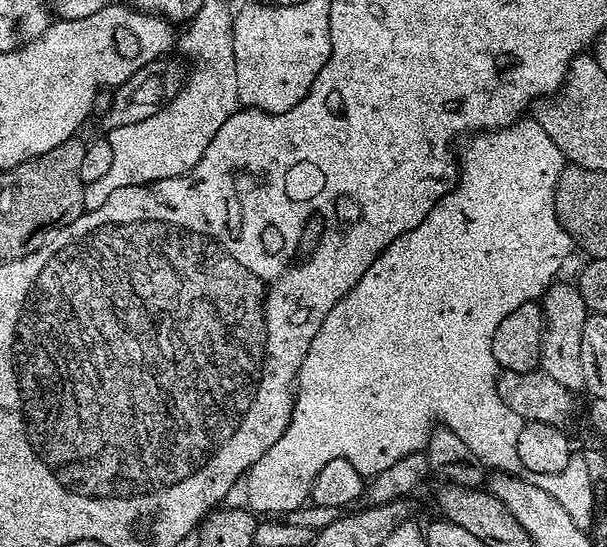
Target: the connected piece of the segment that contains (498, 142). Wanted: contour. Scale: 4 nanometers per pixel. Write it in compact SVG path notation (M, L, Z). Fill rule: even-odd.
M534 117L523 118L508 127L482 131L471 139L474 140L471 141L470 148L460 155L460 174L450 194L445 195L430 210L428 217L424 217L424 221L420 221L416 229L396 237L396 241L392 241L392 245L388 245L380 253L380 257L376 257L372 265L368 265L368 273L360 277L358 284L343 299L336 301L336 305L332 305L332 313L324 317L324 325L320 325L320 333L312 337L312 345L308 345L308 353L298 370L294 408L290 410L288 425L280 441L276 441L272 449L268 449L268 453L264 453L264 457L260 457L260 461L256 461L256 465L252 465L244 476L247 499L245 502L251 512L262 517L278 517L298 507L307 506L312 481L316 473L324 469L324 465L328 465L328 461L343 459L364 477L378 475L384 469L388 469L388 465L396 465L400 457L408 457L425 448L430 441L432 430L430 422L433 419L438 422L435 424L456 433L456 437L460 437L460 441L464 441L464 445L472 449L472 453L483 468L495 467L493 469L495 472L508 475L518 475L522 471L520 453L516 453L516 441L522 432L524 420L515 411L508 409L508 405L504 405L504 401L498 395L500 368L494 356L494 334L496 329L500 329L500 321L504 321L504 317L508 317L512 309L520 309L520 305L541 300L546 294L547 287L559 278L558 270L565 265L570 251L575 250L574 241L560 225L554 208L554 190L562 172L564 160L560 149L556 149L552 137L544 133L544 129Z

